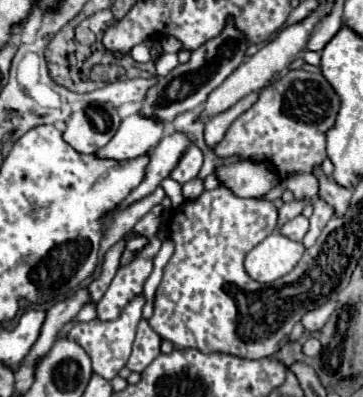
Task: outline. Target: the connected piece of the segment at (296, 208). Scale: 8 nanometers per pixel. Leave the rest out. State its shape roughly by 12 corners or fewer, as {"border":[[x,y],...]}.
{"border":[[291,201],[279,209],[277,229],[301,215],[309,201]]}

